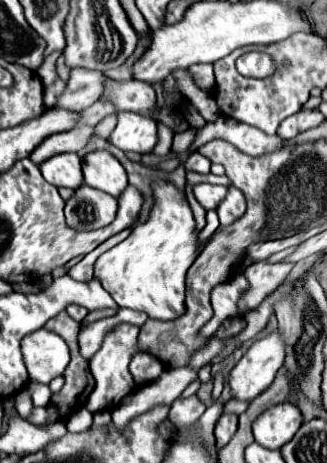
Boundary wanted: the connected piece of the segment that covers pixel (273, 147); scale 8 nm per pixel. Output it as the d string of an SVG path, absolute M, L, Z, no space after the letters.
M218 117L216 123L206 123L202 129L196 131L196 139L190 147L190 151L198 151L200 145L212 141L212 139L226 139L230 141L234 147L238 147L242 153L252 155L252 157L260 157L272 151L278 151L286 145L290 145L288 141L280 139L278 135L266 135L264 131L240 123L236 119L224 119Z

